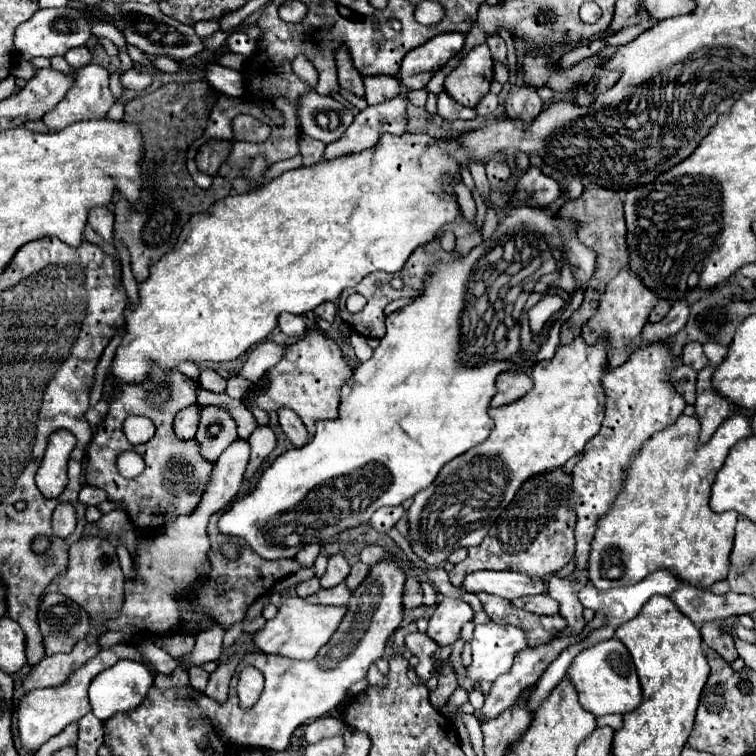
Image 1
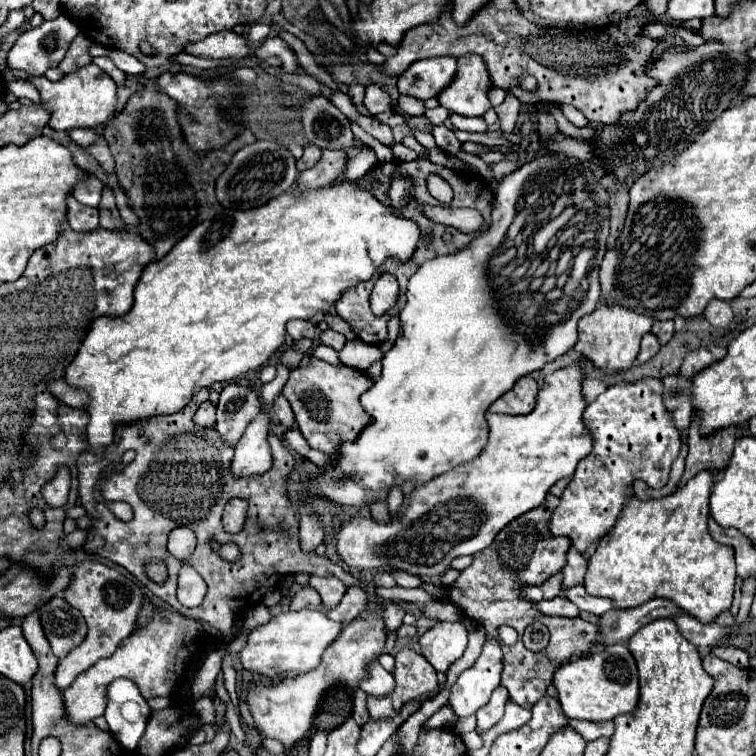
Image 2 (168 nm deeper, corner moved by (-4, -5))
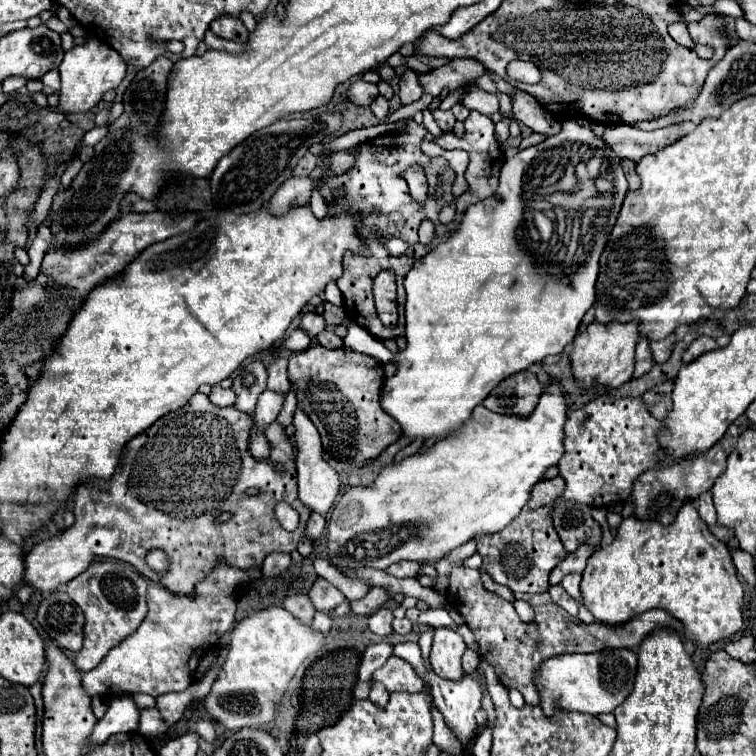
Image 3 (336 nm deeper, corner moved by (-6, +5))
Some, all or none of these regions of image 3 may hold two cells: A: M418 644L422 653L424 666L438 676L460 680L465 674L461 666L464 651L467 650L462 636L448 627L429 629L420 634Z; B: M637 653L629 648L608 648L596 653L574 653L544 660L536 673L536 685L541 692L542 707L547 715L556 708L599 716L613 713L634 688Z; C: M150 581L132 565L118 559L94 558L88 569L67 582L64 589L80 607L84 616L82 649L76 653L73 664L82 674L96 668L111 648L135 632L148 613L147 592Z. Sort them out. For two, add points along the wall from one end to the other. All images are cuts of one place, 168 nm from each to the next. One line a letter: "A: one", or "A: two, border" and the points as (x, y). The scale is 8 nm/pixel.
A: two, border (433, 629), (428, 654), (432, 668)
B: one
C: one

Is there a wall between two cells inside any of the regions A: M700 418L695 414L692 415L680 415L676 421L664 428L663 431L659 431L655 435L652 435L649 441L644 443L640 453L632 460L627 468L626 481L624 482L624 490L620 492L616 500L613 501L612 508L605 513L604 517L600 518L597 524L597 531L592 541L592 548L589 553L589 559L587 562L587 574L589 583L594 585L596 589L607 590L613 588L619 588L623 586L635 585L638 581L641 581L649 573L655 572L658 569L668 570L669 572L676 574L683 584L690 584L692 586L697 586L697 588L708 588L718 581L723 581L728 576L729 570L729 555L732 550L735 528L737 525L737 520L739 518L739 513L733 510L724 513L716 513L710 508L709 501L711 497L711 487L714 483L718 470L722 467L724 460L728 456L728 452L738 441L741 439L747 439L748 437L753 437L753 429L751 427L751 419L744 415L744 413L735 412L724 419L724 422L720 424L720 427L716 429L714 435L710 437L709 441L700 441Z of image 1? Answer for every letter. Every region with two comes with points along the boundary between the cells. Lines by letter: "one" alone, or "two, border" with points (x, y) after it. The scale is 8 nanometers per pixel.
A: one

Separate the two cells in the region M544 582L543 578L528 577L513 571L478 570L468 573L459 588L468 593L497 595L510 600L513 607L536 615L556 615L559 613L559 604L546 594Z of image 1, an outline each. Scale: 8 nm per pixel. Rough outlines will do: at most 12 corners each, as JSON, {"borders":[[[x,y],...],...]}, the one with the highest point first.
{"borders":[[[513,571],[468,573],[459,588],[511,600],[546,593],[543,578]],[[548,594],[517,597],[513,607],[536,615],[556,615],[559,604]]]}

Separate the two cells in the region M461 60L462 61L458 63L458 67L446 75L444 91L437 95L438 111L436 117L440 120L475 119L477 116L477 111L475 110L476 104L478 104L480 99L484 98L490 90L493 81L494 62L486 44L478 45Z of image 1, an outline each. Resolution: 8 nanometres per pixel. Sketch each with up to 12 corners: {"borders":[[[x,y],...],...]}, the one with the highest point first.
{"borders":[[[478,45],[446,75],[444,90],[475,108],[490,90],[494,62]],[[446,90],[438,96],[440,120],[475,119],[475,108],[454,101]]]}

